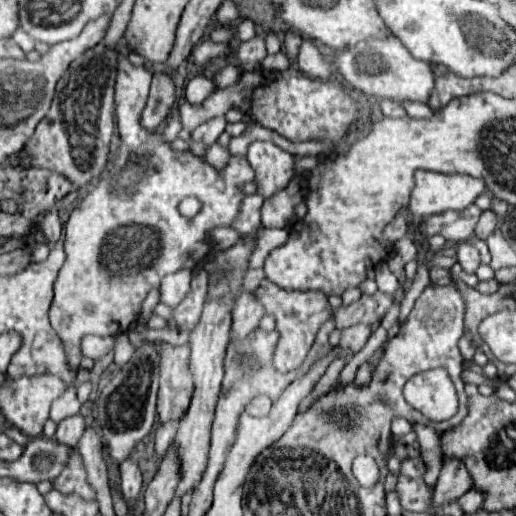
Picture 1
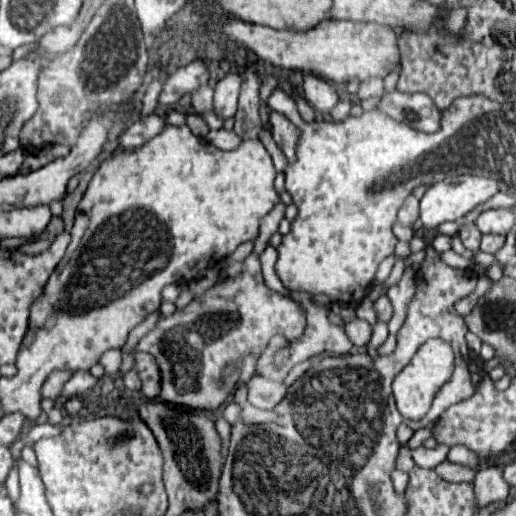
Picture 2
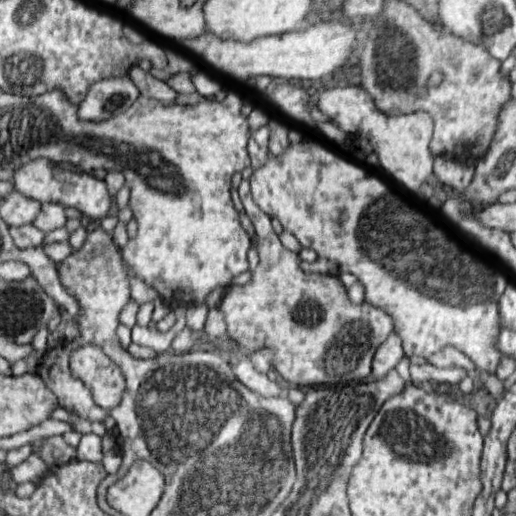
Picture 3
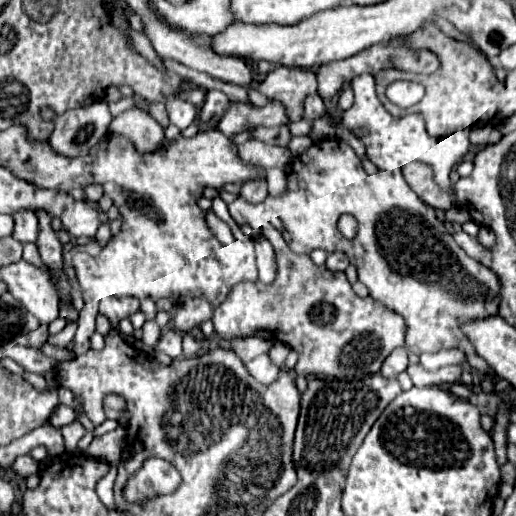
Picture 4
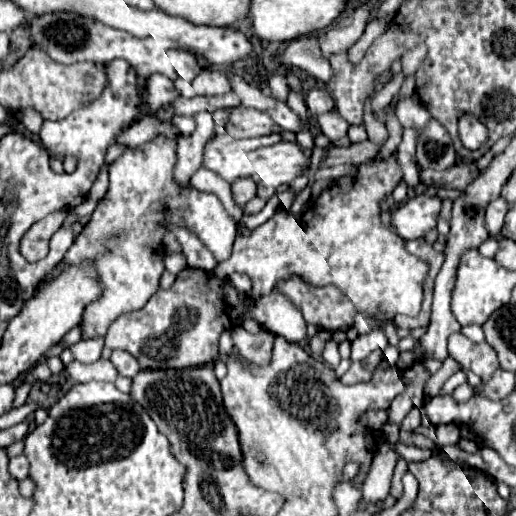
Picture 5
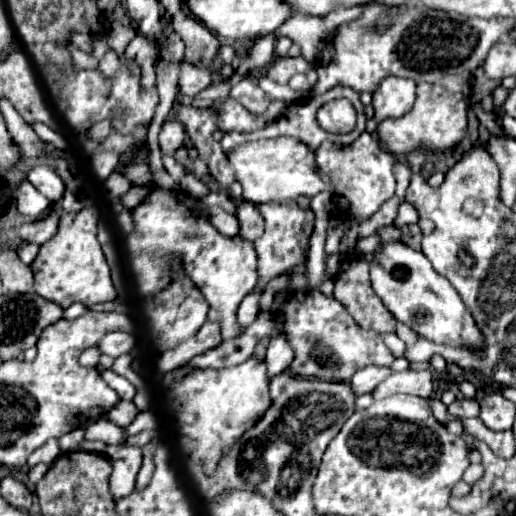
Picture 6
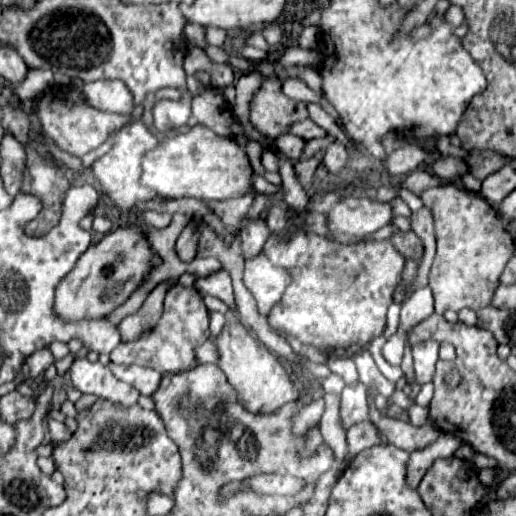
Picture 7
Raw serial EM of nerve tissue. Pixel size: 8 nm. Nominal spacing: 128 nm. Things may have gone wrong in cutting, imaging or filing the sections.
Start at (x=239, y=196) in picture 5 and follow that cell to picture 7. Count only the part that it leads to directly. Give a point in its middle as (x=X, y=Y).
(x=253, y=233)

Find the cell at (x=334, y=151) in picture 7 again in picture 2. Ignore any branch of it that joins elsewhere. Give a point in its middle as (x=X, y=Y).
(x=321, y=97)

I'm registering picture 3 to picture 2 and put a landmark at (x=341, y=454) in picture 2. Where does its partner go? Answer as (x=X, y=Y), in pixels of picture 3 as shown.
(x=178, y=448)

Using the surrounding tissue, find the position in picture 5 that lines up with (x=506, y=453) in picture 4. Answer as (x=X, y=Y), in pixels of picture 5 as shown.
(x=14, y=451)

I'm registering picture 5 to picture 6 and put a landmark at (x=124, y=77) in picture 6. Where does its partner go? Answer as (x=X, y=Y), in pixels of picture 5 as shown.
(x=380, y=79)

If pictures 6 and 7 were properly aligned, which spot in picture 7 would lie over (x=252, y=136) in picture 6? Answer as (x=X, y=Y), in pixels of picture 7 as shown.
(x=249, y=131)

